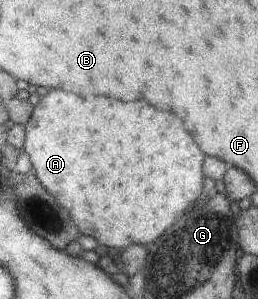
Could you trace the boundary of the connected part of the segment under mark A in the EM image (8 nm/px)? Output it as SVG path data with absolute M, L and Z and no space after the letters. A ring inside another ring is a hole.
M60 89L48 91L44 97L40 97L40 103L33 106L33 112L25 125L23 148L30 157L32 172L38 181L60 207L70 211L74 223L80 227L80 233L94 237L99 245L109 248L136 251L140 245L154 243L172 223L182 217L184 209L188 211L205 199L202 193L206 193L206 153L184 131L182 119L178 115L162 111L144 101L126 103L108 97L80 99ZM96 127L102 127L102 135L98 135Z

